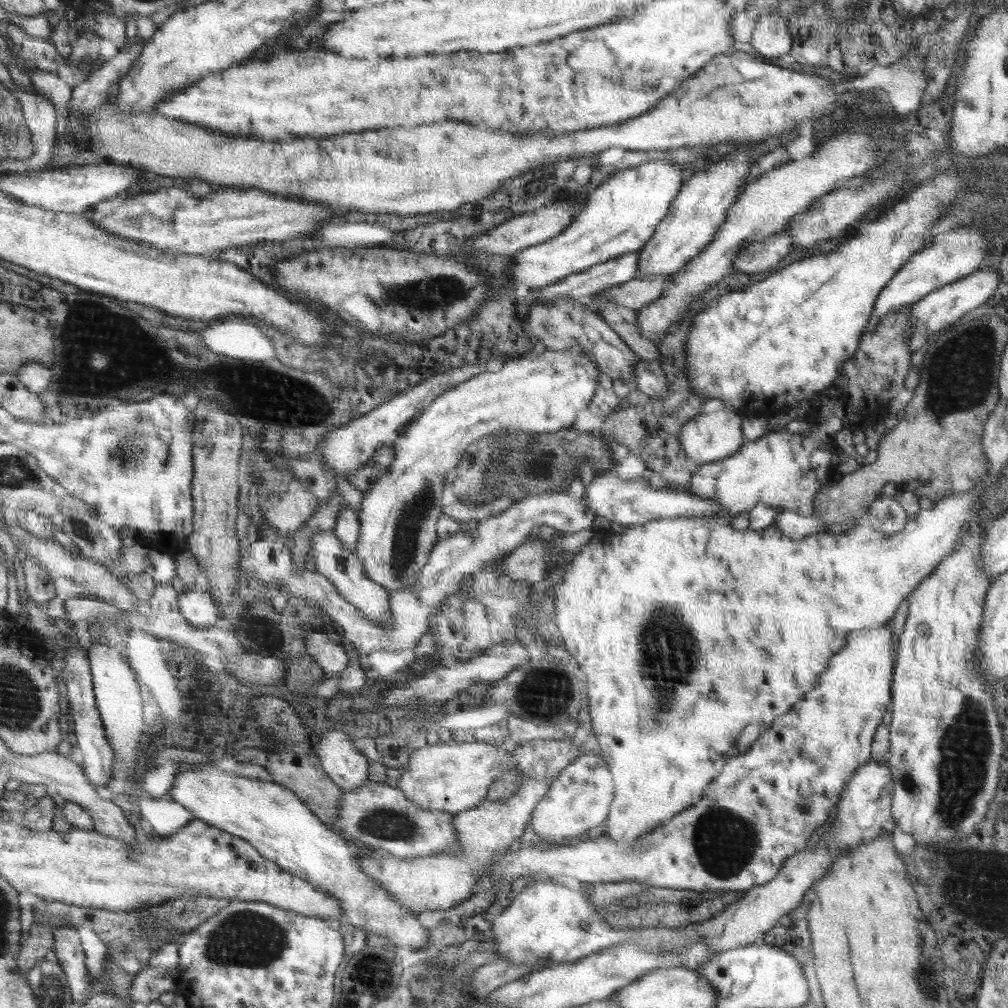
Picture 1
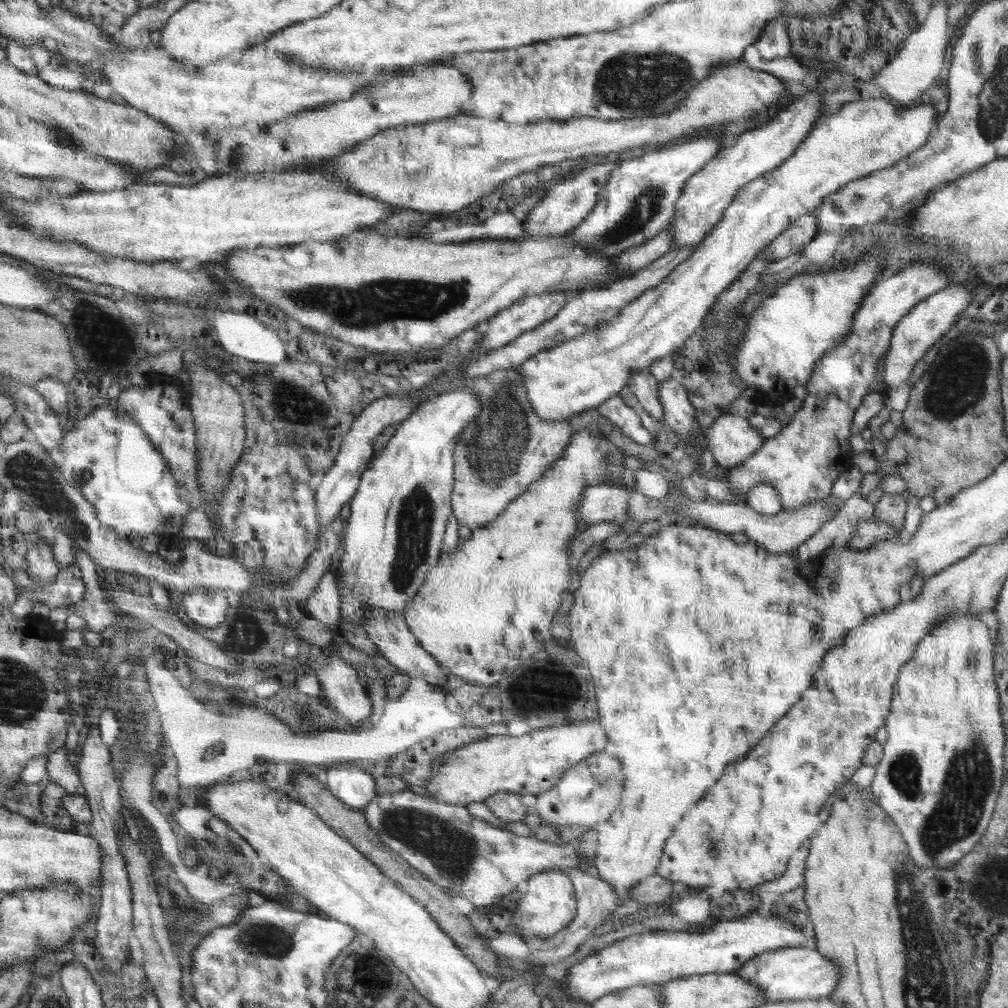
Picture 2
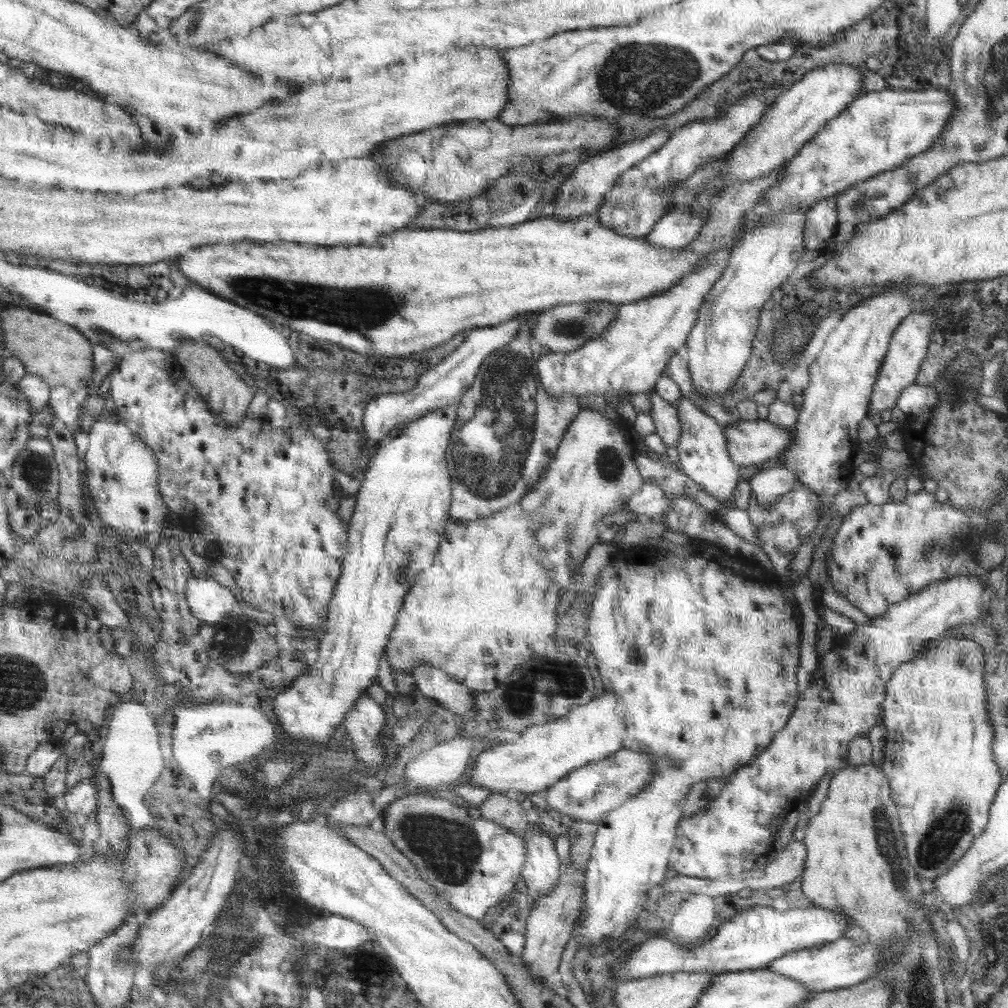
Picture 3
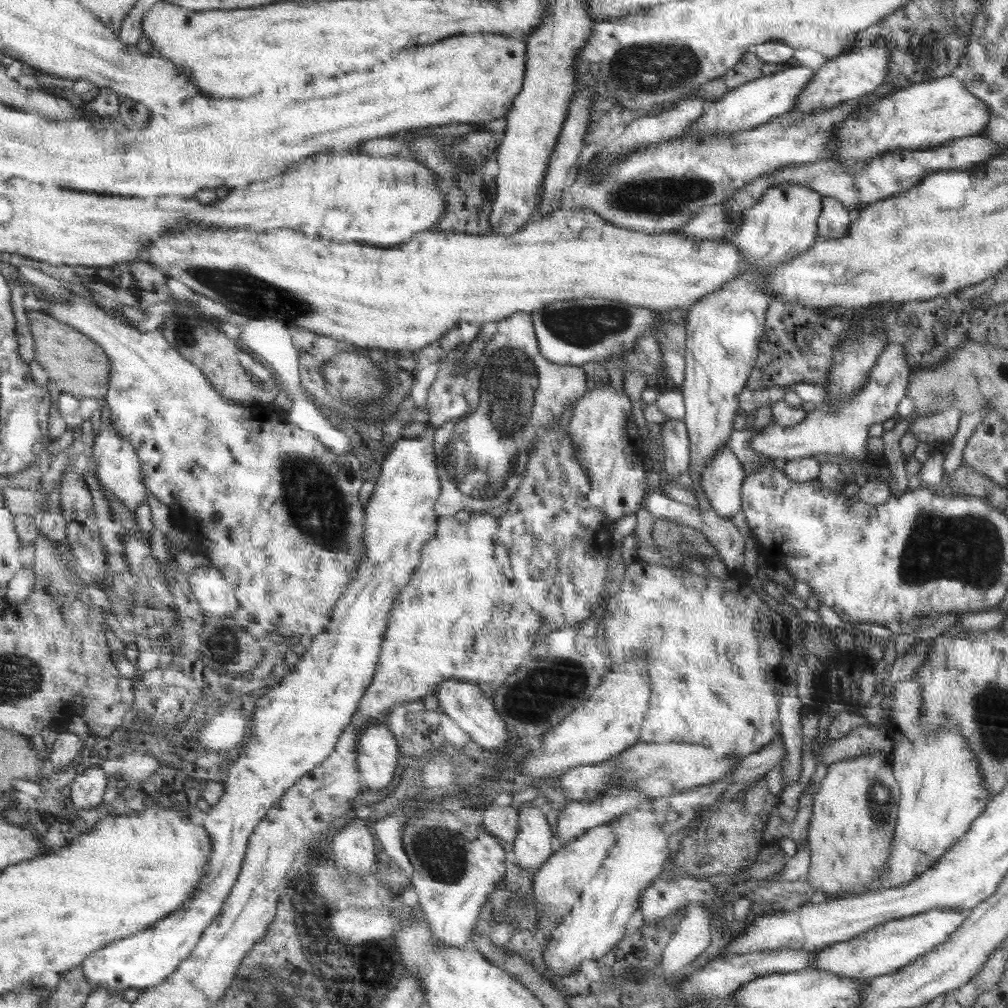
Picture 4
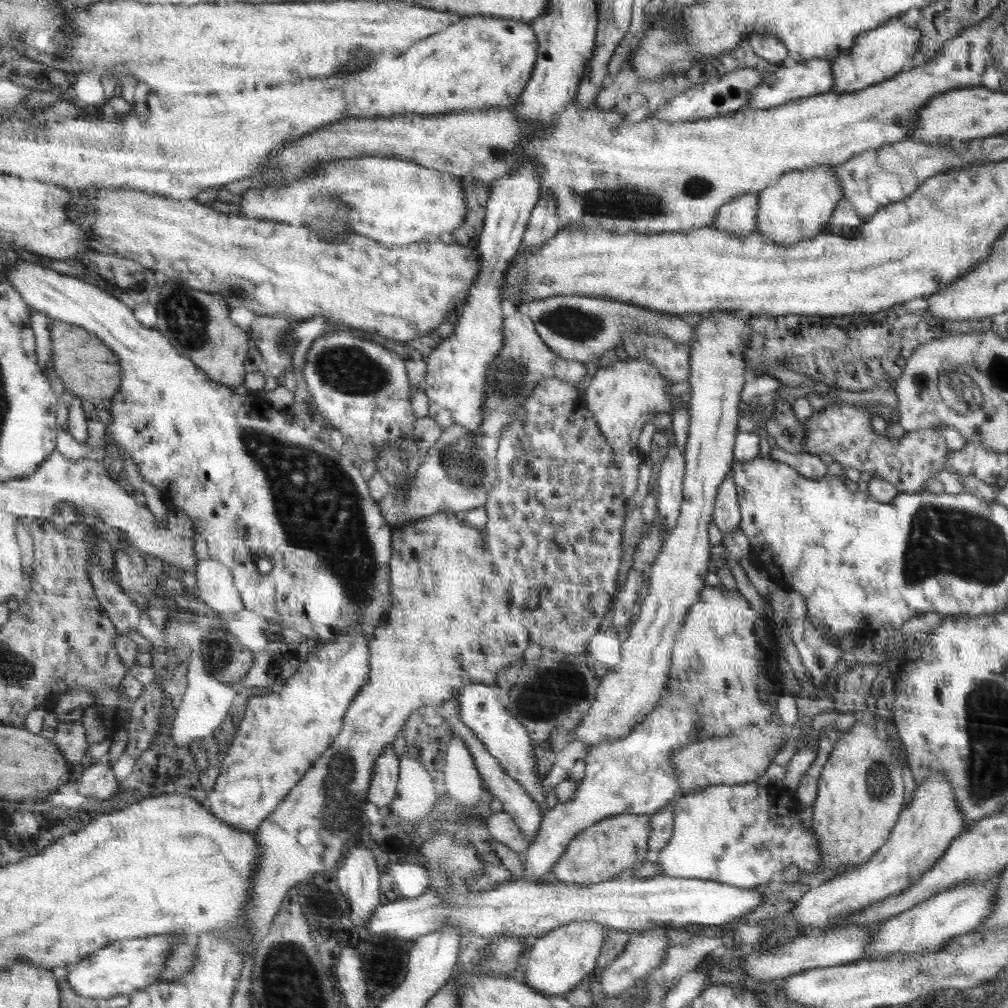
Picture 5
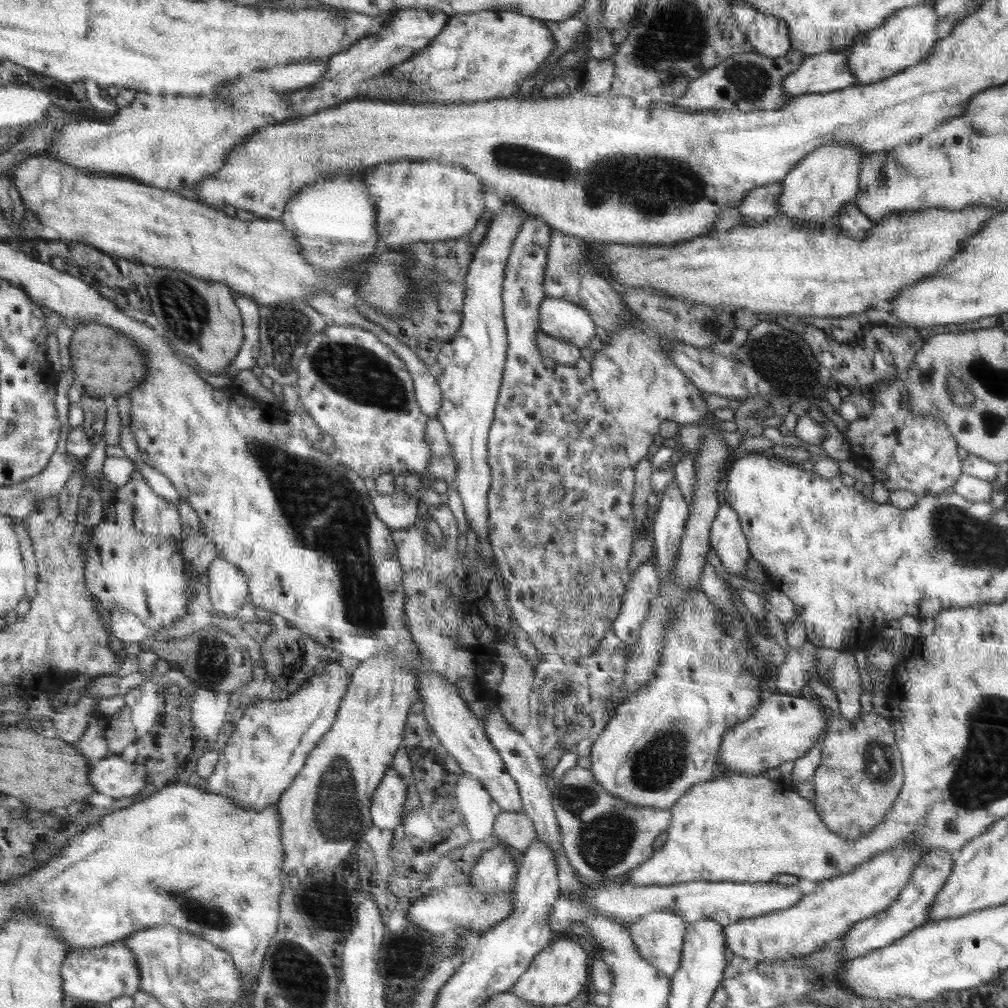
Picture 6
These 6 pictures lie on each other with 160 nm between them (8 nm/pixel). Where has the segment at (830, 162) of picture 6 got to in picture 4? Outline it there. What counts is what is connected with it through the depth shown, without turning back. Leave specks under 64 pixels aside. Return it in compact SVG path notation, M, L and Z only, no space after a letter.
M779 182L768 188L762 198L744 213L743 223L732 242L743 250L750 269L762 275L784 265L786 261L804 255L815 244L823 203L821 194L805 184Z

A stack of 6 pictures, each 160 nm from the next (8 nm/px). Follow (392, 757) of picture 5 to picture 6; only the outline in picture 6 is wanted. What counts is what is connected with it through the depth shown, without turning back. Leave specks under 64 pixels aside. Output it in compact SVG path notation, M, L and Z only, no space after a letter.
M394 769L388 771L375 792L371 813L374 824L394 835L403 819L404 803L407 797L407 783Z

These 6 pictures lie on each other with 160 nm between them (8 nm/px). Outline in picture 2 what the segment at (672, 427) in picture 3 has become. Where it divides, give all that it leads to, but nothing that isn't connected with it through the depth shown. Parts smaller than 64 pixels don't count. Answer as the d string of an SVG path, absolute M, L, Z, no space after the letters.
M644 369L643 371L636 371L635 375L631 376L630 381L628 389L638 399L638 408L646 410L658 422L664 421L659 380L656 380L656 377L651 375L648 369Z

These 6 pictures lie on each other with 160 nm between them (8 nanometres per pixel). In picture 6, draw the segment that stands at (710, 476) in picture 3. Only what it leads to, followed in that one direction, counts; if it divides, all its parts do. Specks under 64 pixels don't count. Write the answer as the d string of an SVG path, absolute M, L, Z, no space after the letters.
M721 501L719 512L711 525L711 548L716 551L726 572L745 578L743 570L751 554L738 519L736 511Z

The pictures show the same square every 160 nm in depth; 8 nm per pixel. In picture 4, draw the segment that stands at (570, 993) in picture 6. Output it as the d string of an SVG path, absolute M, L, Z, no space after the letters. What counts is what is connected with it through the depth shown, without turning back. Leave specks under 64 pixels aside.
M652 803L634 807L610 821L619 832L618 844L604 860L600 872L590 880L583 893L561 923L551 932L543 950L544 962L554 974L572 974L582 960L596 960L604 956L622 938L628 920L638 910L638 898L662 873L662 866L670 856L666 835L658 826Z

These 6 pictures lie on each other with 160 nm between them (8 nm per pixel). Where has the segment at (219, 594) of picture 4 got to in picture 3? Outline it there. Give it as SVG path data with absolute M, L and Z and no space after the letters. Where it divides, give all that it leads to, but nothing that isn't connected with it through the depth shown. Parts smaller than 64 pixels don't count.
M192 575L185 587L185 599L191 613L202 623L220 622L228 613L238 610L234 592L208 576Z

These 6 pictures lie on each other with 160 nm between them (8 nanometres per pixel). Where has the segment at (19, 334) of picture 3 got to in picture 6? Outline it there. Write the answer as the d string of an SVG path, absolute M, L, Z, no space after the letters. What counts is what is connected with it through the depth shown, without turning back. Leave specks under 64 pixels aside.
M80 324L74 328L69 354L75 384L94 398L124 396L138 388L148 376L148 354L143 352L134 337L103 324Z

